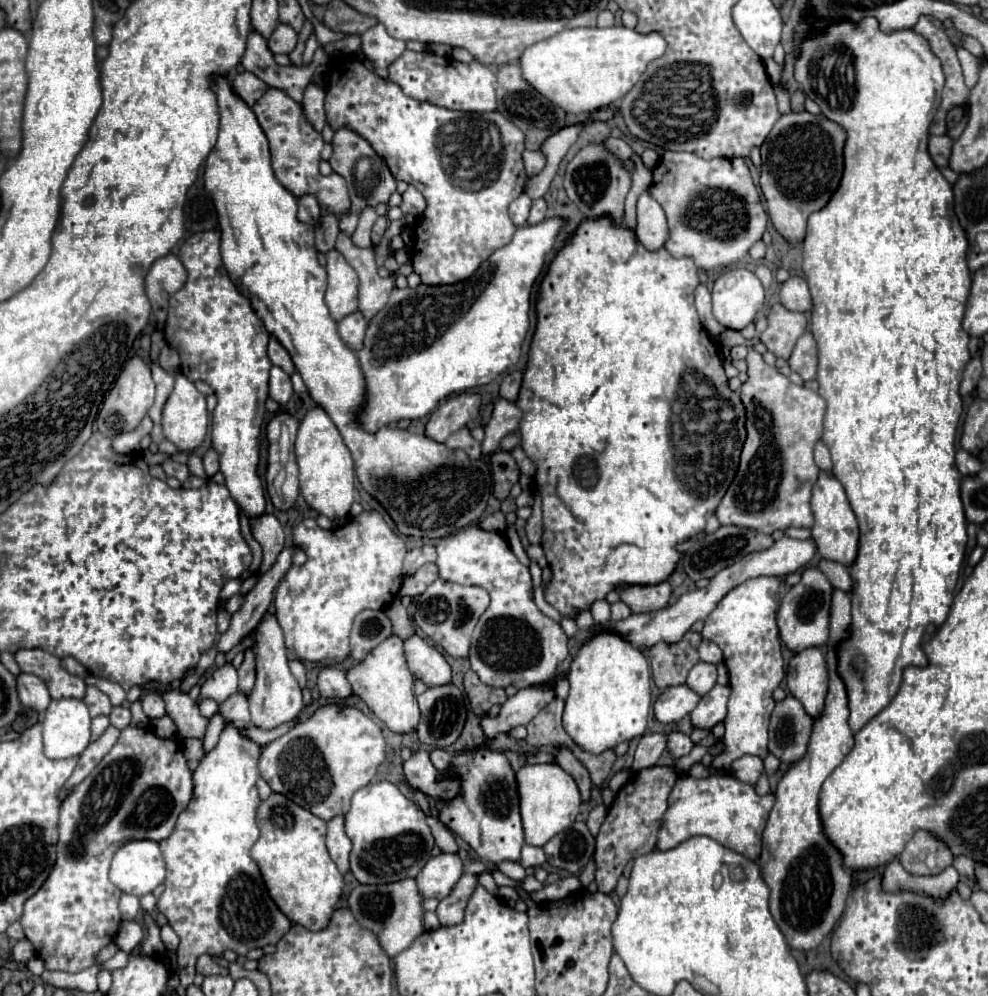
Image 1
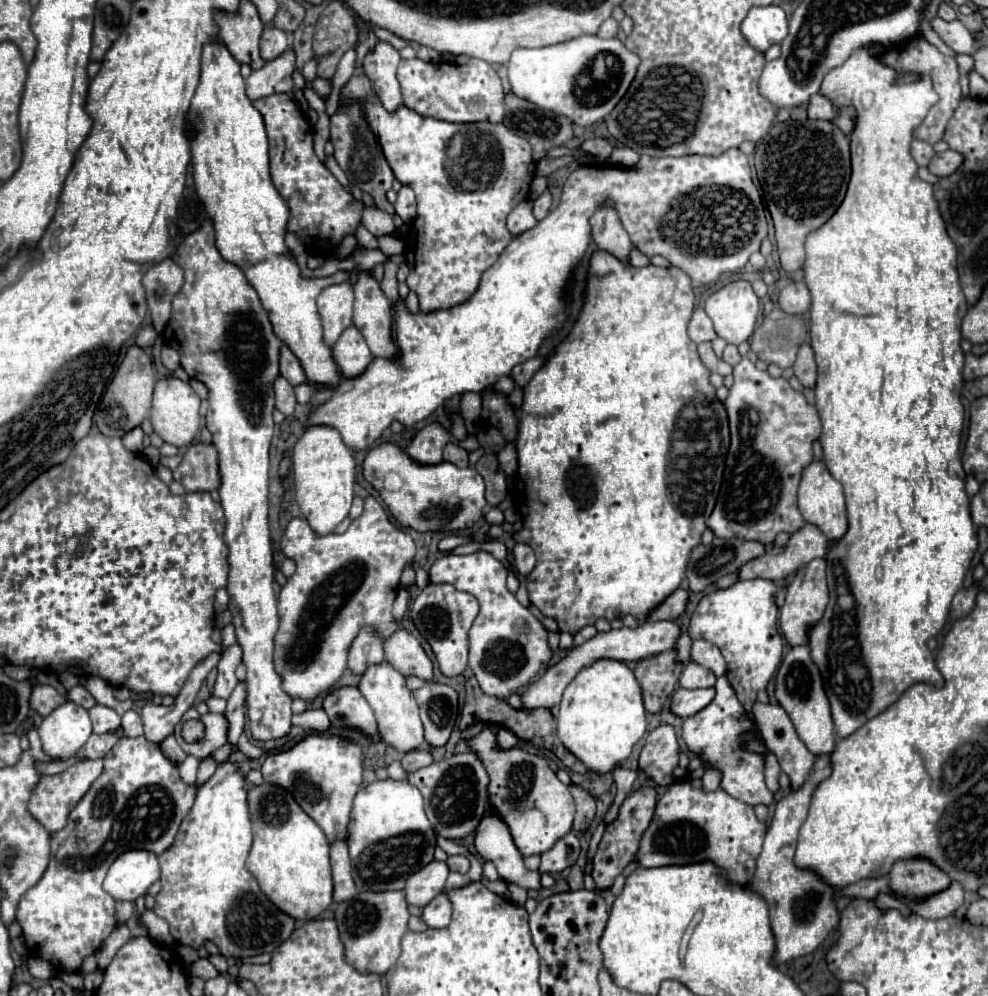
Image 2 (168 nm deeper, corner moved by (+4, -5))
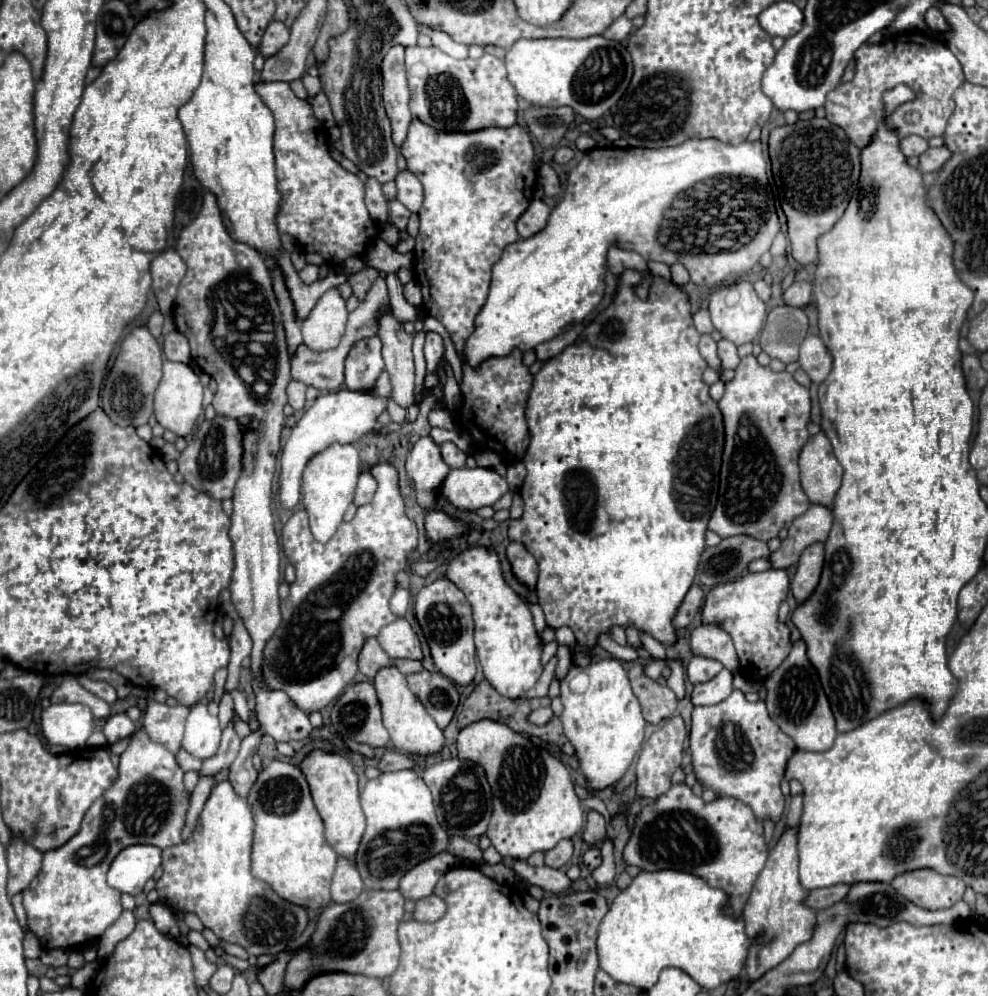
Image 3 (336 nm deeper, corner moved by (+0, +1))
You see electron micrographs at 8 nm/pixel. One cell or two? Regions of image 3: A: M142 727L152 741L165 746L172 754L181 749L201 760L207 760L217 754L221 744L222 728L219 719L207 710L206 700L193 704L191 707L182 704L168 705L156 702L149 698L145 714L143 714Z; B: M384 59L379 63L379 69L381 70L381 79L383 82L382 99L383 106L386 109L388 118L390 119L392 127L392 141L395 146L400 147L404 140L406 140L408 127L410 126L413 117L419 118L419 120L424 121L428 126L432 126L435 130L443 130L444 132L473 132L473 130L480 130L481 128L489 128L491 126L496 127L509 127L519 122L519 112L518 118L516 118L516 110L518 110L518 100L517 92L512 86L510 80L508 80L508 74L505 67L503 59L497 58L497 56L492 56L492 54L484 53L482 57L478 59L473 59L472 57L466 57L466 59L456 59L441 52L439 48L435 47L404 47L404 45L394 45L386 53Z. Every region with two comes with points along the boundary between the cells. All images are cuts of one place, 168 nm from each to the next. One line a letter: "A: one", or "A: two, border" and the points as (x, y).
A: two, border (190, 707), (184, 721), (184, 730), (180, 742), (181, 748)
B: two, border (405, 47), (404, 71), (409, 90), (408, 107), (413, 116)

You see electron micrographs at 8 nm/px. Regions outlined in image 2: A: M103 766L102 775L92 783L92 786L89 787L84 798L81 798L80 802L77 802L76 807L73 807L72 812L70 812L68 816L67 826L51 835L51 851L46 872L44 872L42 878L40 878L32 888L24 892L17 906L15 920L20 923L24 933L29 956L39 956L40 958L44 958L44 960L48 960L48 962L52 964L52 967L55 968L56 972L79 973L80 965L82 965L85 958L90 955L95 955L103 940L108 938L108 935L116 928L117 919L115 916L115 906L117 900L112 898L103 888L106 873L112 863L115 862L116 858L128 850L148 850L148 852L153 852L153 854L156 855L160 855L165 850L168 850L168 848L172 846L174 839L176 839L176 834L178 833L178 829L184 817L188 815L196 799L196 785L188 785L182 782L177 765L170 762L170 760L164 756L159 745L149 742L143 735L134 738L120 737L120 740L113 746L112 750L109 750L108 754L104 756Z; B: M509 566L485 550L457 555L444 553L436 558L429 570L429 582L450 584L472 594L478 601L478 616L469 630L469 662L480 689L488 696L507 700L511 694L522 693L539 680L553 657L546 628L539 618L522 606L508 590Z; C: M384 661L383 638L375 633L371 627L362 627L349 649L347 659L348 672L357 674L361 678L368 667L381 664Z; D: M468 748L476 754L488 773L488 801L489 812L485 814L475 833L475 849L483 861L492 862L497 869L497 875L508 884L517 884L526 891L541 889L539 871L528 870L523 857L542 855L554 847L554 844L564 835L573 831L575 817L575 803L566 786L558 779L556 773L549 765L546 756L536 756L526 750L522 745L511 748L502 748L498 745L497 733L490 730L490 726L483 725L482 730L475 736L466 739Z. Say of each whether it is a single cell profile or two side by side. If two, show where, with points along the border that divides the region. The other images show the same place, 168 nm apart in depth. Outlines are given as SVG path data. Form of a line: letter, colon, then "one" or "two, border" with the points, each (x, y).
A: one
B: one
C: one
D: two, border (489, 812), (494, 813), (503, 821), (513, 839), (515, 847), (522, 857)

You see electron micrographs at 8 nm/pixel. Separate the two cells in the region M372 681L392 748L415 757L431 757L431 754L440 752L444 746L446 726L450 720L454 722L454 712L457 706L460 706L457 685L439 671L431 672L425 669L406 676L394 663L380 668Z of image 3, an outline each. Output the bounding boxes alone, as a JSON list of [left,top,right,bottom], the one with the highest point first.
[[372,663,446,757],[406,670,459,732]]

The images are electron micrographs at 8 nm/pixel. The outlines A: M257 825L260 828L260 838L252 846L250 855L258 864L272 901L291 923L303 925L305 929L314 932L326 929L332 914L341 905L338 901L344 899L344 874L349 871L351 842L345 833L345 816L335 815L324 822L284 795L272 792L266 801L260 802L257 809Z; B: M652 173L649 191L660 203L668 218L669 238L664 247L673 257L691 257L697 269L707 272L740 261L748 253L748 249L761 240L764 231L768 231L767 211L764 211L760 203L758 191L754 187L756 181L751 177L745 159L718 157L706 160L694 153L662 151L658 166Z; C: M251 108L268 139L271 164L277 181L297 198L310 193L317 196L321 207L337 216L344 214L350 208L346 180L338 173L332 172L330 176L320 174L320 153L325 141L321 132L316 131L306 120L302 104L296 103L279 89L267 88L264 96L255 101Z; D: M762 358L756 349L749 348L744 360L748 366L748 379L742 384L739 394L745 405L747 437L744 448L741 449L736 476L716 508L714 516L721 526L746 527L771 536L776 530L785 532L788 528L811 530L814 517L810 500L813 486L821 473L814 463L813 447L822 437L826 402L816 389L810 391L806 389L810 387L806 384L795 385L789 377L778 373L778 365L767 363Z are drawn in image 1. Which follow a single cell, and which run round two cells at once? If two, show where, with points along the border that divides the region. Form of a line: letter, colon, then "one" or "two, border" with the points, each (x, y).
A: two, border (327, 822), (324, 844), (329, 857), (343, 874)
B: one
C: one
D: one

